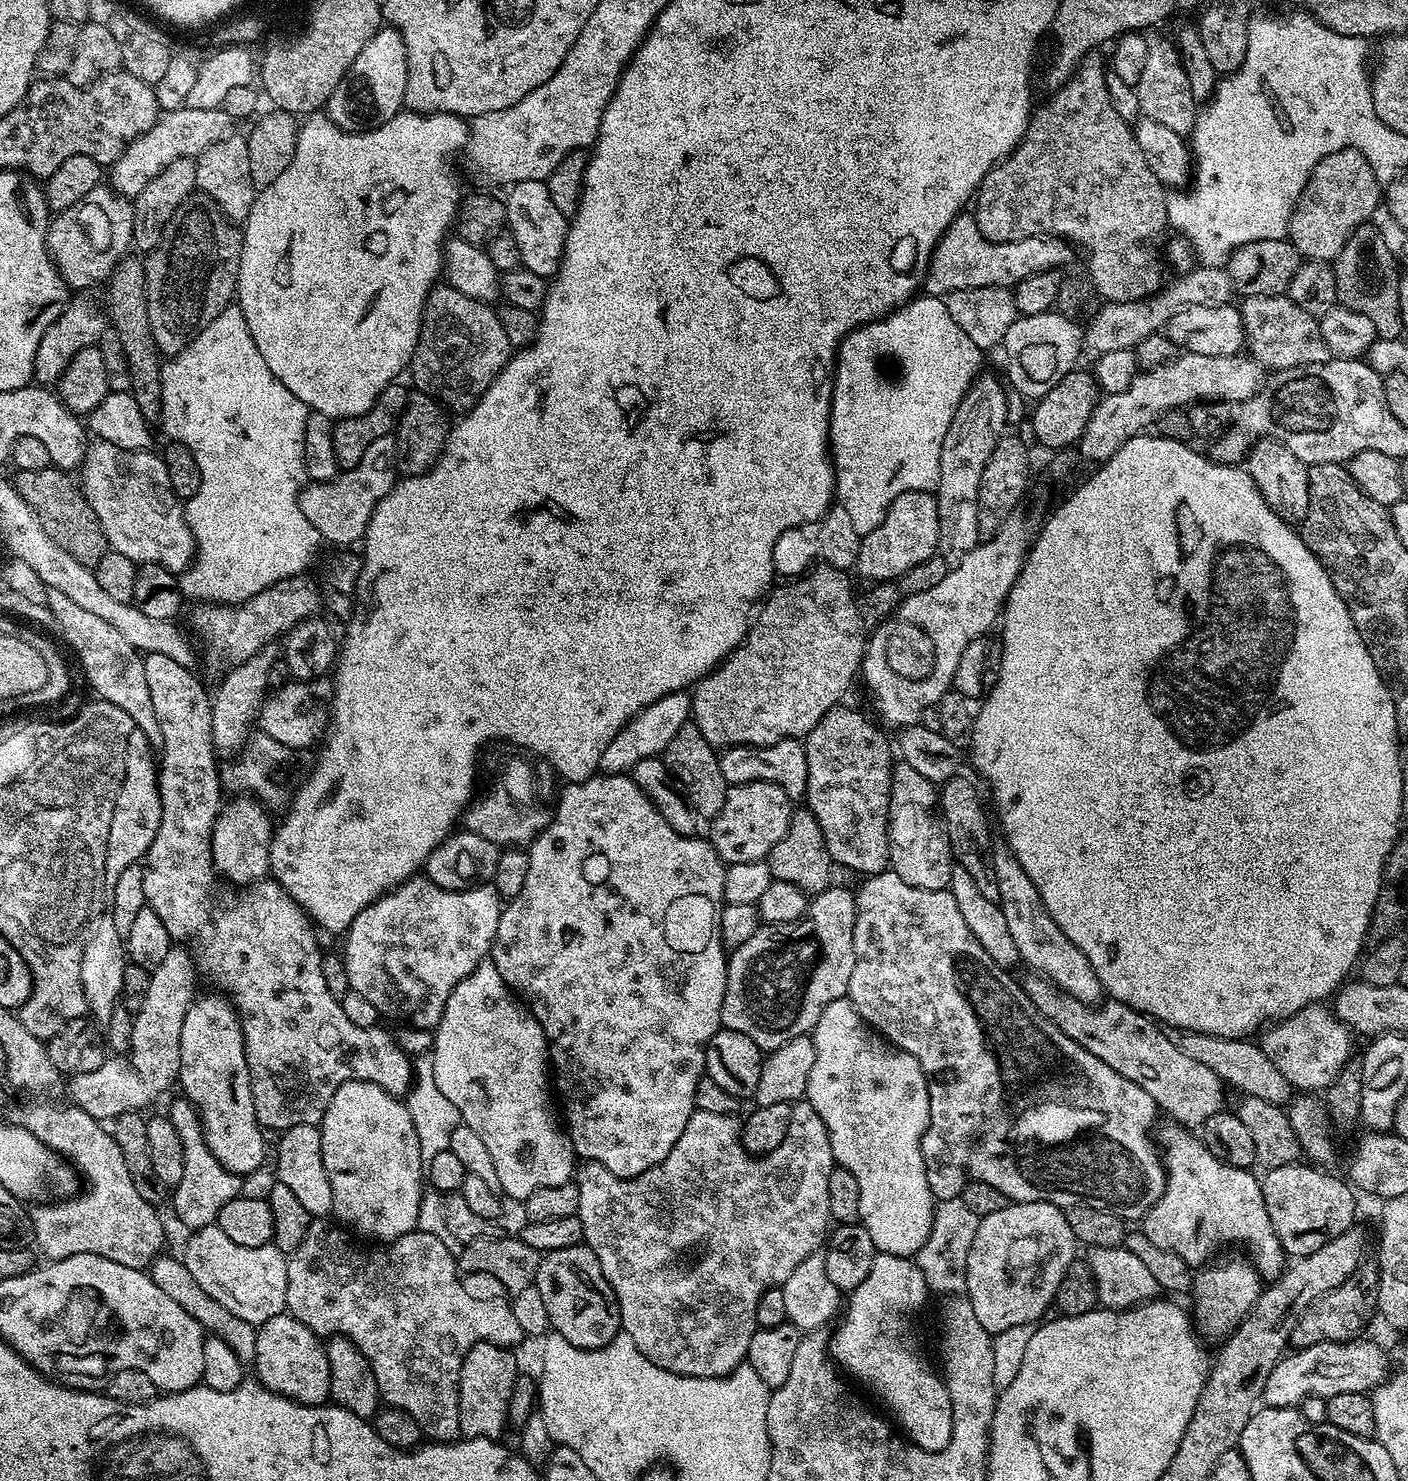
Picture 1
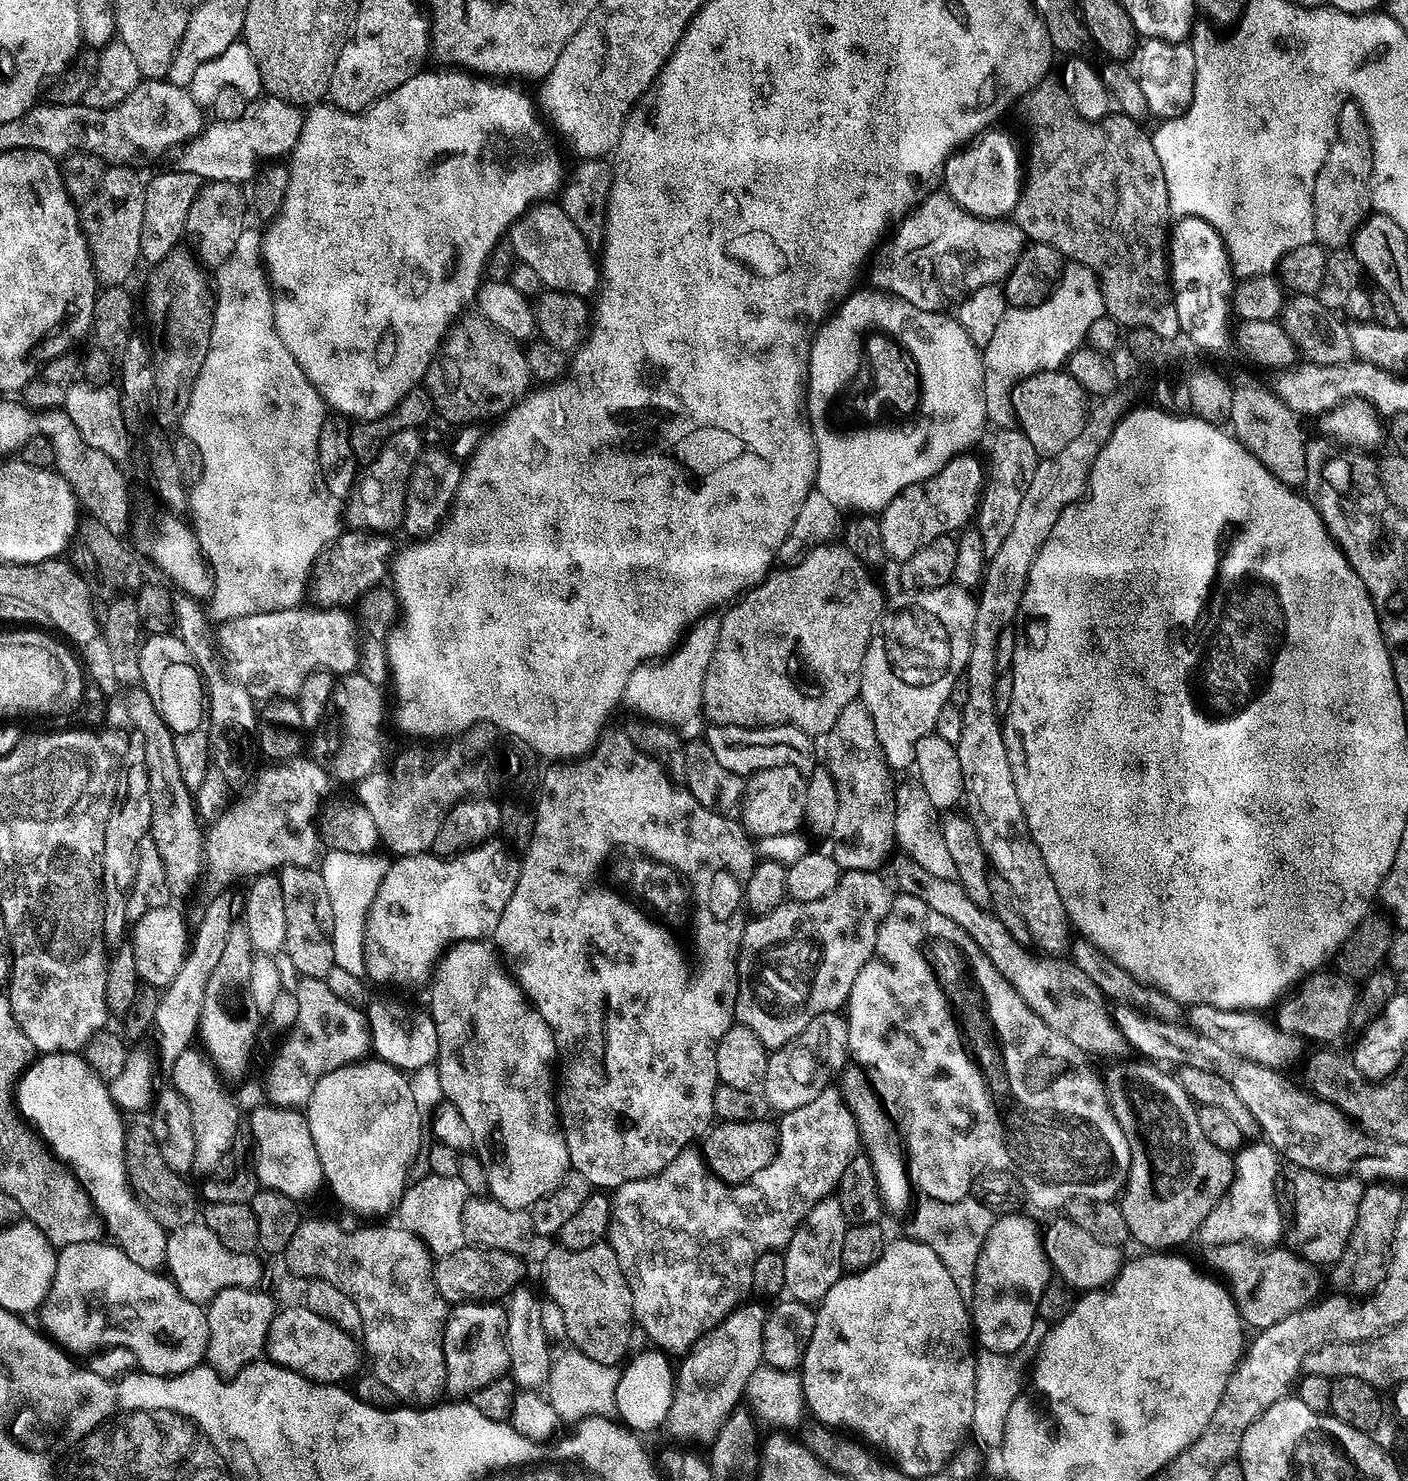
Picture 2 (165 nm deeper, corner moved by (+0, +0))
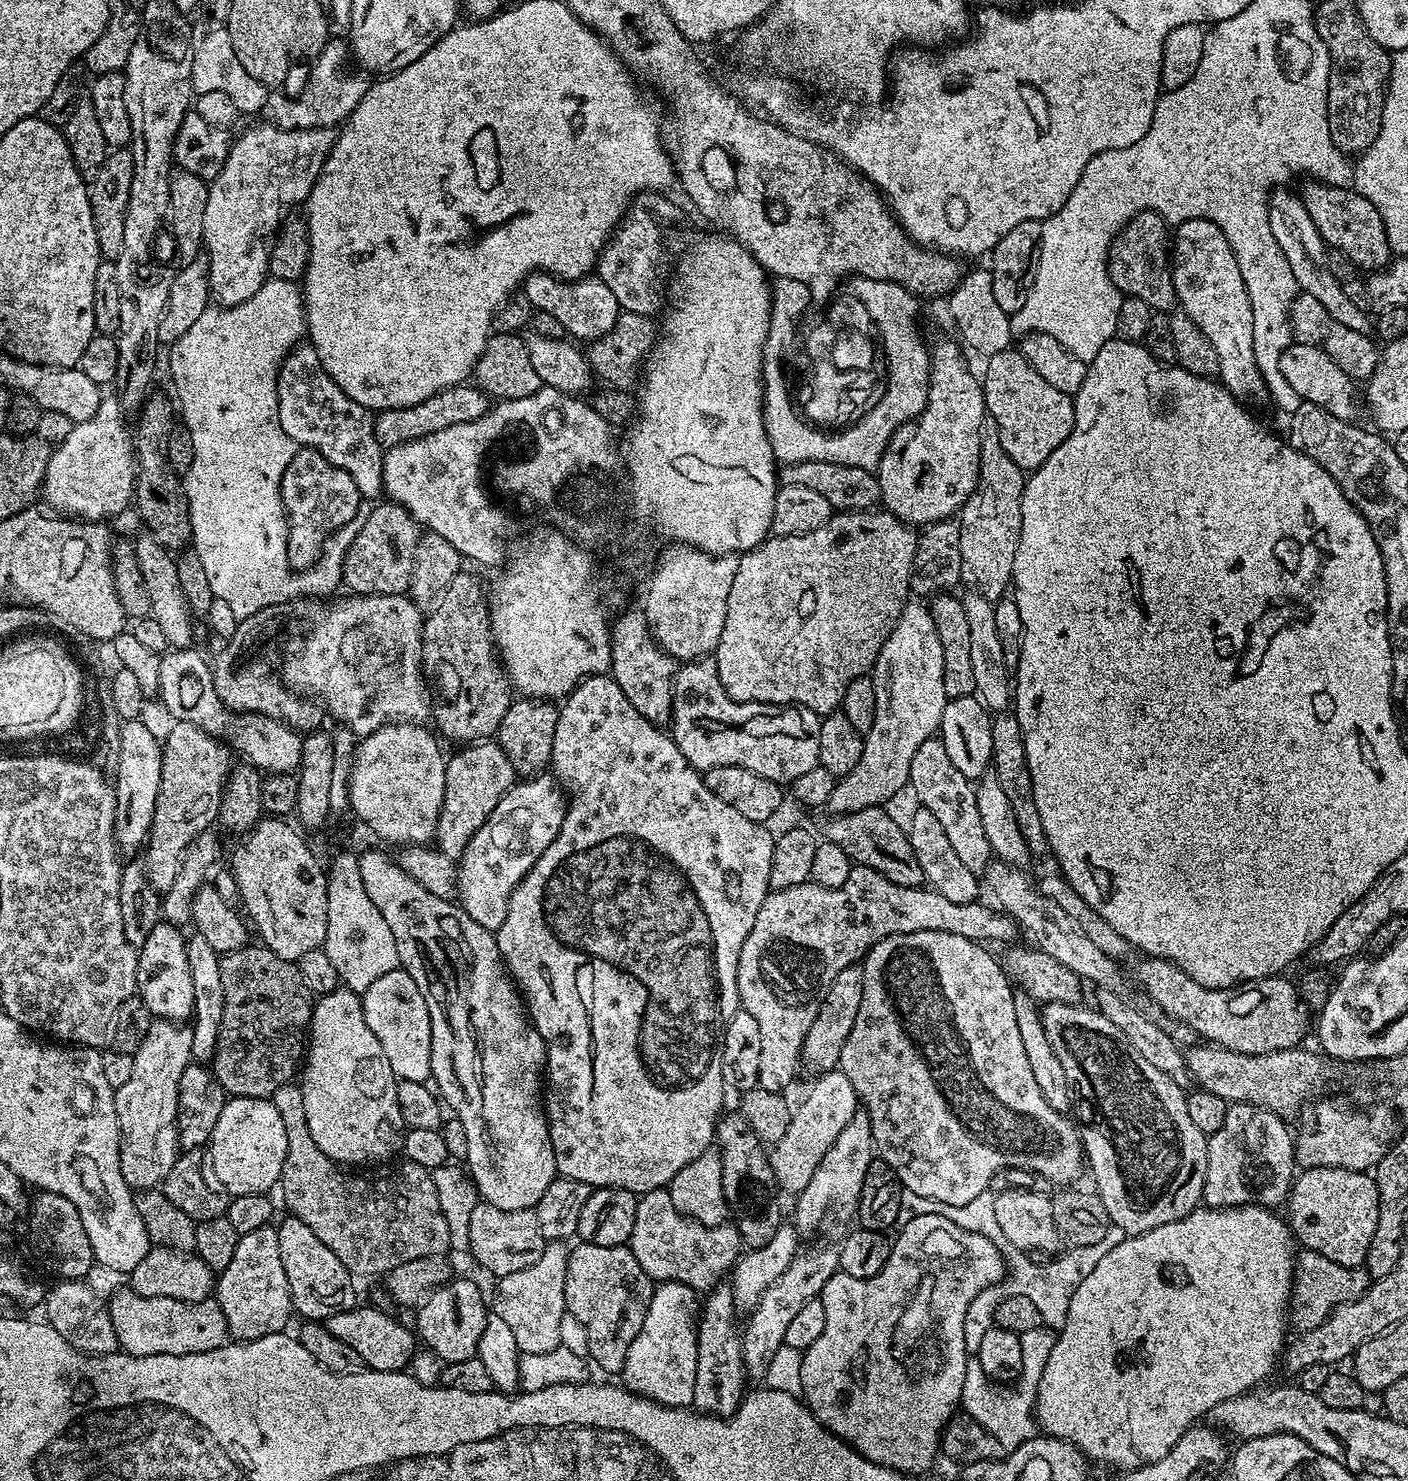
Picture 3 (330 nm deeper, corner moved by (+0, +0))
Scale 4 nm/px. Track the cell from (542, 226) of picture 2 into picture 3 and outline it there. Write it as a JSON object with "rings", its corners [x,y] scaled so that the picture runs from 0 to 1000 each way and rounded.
{"rings":[[[376,184],[371,192],[371,200],[381,211],[387,211],[395,215],[409,231],[425,230],[438,219],[442,210],[430,190],[424,189],[420,185],[411,189],[399,189],[389,184]]]}

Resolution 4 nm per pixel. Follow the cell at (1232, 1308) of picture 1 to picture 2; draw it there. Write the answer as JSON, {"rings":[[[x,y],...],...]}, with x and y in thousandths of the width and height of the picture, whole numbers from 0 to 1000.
{"rings":[[[886,771],[877,779],[875,784],[875,797],[869,804],[869,808],[857,820],[851,833],[855,840],[882,840],[888,839],[893,841],[906,841],[913,832],[913,821],[909,819],[911,810],[906,808],[908,797],[911,794],[911,781],[903,772]]]}

